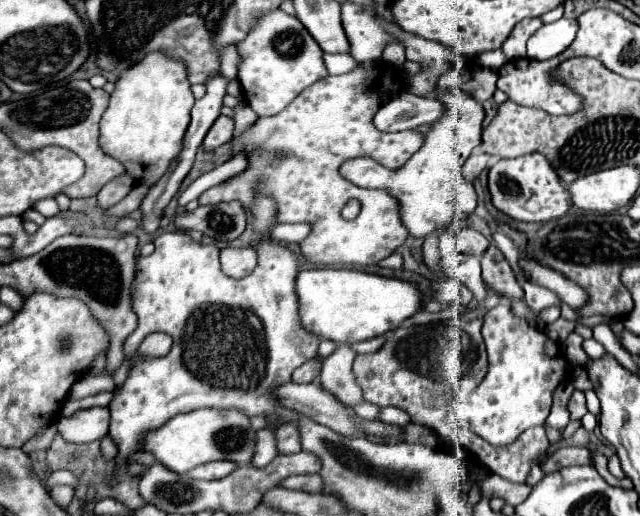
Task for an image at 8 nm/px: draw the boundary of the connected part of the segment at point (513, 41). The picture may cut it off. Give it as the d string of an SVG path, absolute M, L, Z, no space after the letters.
M529 18L527 24L517 24L517 28L511 32L511 36L505 40L503 44L503 54L507 56L507 60L511 58L521 58L525 56L525 42L529 40L529 36L533 32L537 32L543 26L541 18Z

